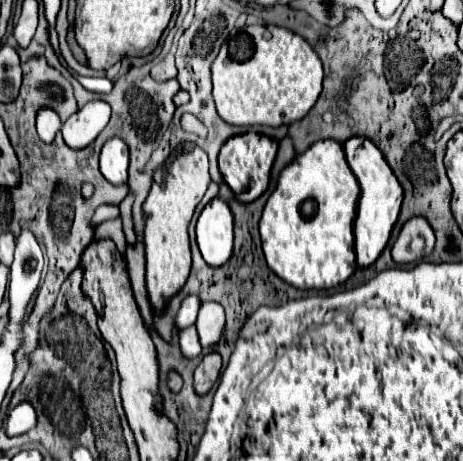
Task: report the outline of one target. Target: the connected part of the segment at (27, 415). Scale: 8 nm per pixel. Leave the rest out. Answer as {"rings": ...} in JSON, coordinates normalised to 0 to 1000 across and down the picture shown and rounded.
{"rings":[[[52,870],[22,892],[17,918],[13,918],[13,944],[17,948],[48,944],[48,939],[65,935],[73,922],[78,922],[78,892],[60,870]]]}

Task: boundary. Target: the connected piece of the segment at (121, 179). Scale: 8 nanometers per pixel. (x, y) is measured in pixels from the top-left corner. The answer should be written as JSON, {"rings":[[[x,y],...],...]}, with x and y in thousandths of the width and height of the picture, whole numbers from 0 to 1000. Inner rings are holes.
{"rings":[[[242,297],[216,332],[216,371],[242,401],[263,401],[276,388],[276,319],[263,302]]]}

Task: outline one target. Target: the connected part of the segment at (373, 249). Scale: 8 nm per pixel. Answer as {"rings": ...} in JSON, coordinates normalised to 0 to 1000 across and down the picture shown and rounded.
{"rings":[[[756,297],[743,310],[747,349],[778,401],[778,427],[769,440],[769,475],[765,475],[765,544],[778,579],[799,579],[842,518],[842,501],[860,475],[864,440],[868,440],[868,406],[838,362],[821,323],[799,310],[790,297]]]}

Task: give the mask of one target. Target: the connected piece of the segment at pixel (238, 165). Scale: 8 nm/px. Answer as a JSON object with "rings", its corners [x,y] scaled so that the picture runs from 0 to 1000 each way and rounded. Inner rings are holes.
{"rings":[[[553,289],[510,293],[484,310],[484,319],[475,323],[475,336],[471,336],[471,362],[475,362],[475,375],[488,393],[488,401],[501,410],[501,419],[510,423],[514,436],[540,440],[575,414],[587,349],[596,341],[596,323],[600,323],[596,306],[587,306],[570,293],[553,293]]]}

